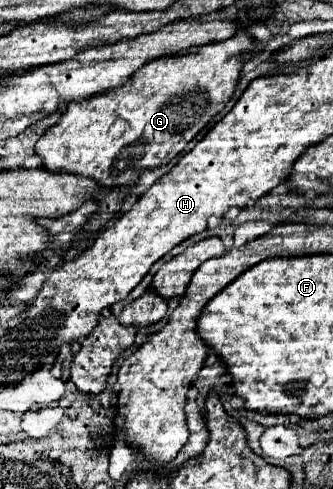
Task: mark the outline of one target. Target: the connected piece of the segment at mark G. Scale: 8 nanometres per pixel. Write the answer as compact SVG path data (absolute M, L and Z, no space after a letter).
M237 32L225 42L213 42L207 46L199 46L193 52L153 60L139 68L135 74L131 74L125 86L89 96L81 102L71 102L61 114L59 122L37 140L35 152L43 160L43 168L49 172L89 176L99 186L107 188L137 186L143 168L153 170L169 164L187 146L187 142L197 136L225 108L239 80L243 52L253 52L253 38L245 32Z

